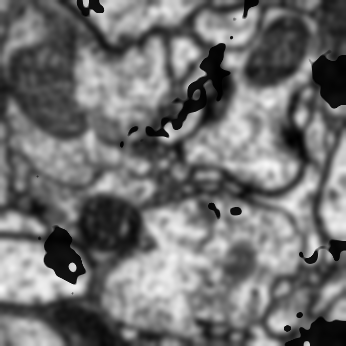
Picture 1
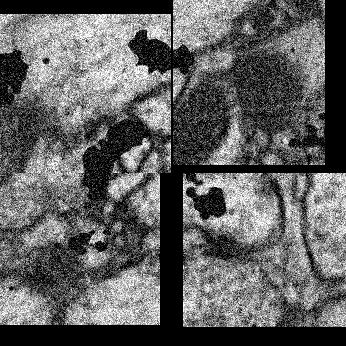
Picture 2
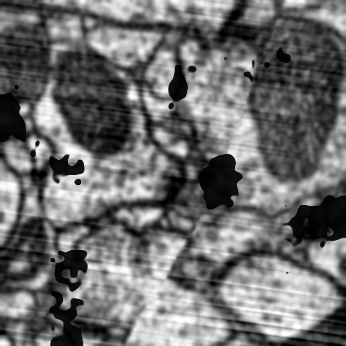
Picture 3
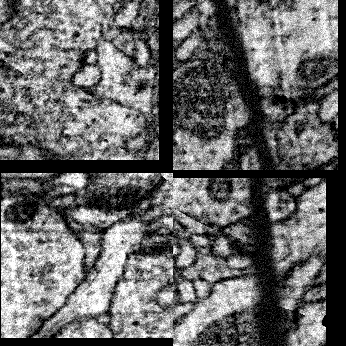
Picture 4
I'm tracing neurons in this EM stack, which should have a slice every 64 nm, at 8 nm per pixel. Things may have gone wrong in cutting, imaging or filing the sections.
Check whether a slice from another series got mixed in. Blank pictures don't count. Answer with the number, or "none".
4

